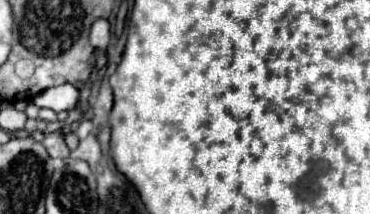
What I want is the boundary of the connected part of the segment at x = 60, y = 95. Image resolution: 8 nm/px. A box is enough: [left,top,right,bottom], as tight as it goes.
[32,83,78,111]

